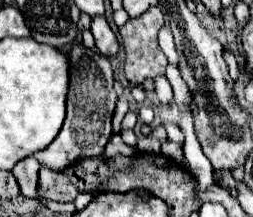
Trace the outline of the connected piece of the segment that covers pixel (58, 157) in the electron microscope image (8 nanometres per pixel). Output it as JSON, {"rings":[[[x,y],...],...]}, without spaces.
{"rings":[[[76,43],[72,45],[68,57],[70,57],[70,91],[68,91],[68,113],[64,125],[58,137],[46,149],[34,153],[38,163],[46,165],[52,171],[62,171],[64,167],[70,167],[72,163],[84,157],[102,155],[104,145],[112,137],[110,121],[118,97],[112,87],[114,85],[112,67],[104,55]]]}

